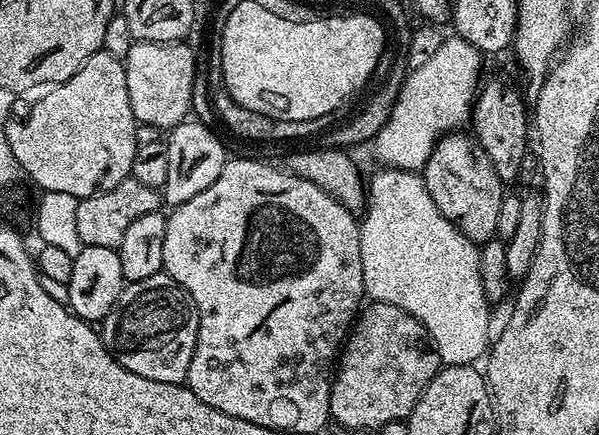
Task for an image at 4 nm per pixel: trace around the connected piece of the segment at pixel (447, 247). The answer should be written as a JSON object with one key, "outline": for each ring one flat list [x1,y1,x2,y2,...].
{"outline":[[387,166,379,170,381,172,373,174,372,181,367,181,366,207,359,221,362,278,367,299,377,304,398,306,398,310,406,310,406,314,418,318,428,333,431,347,440,355,441,365,475,365,476,359,489,351,493,335,492,316,488,313,490,303,483,292,479,270,480,248,466,238,466,234,459,232,438,206,434,206,434,198,430,198,430,190,426,190,423,175,411,176,401,168]]}

